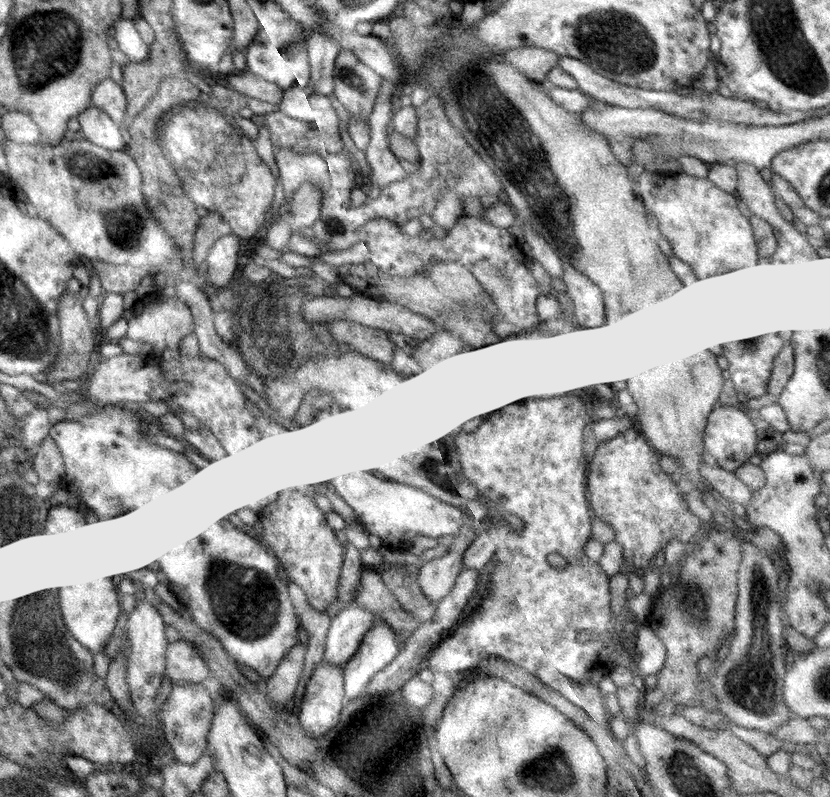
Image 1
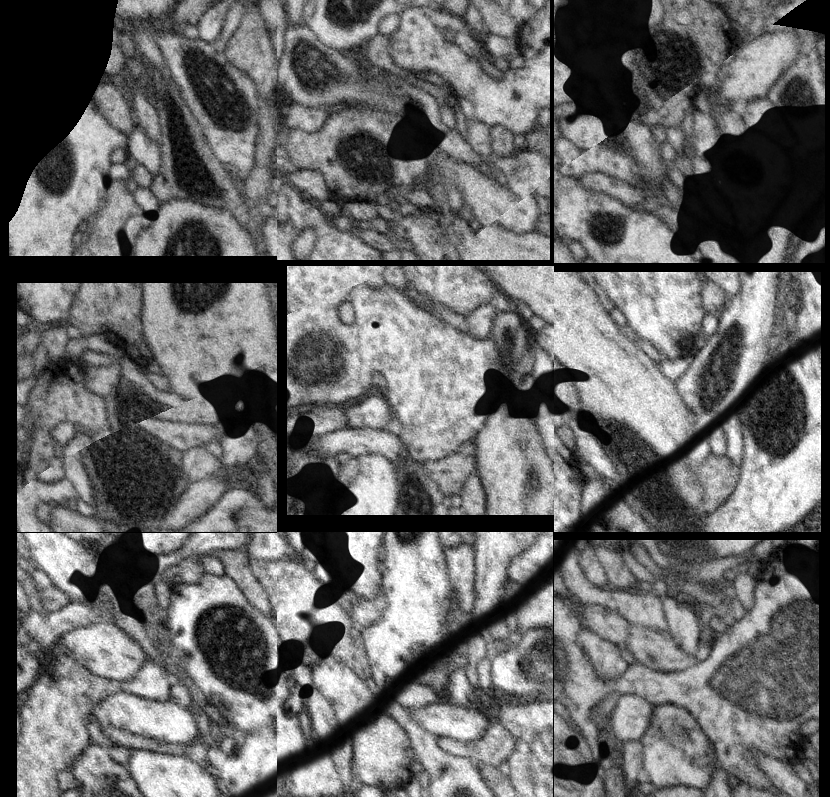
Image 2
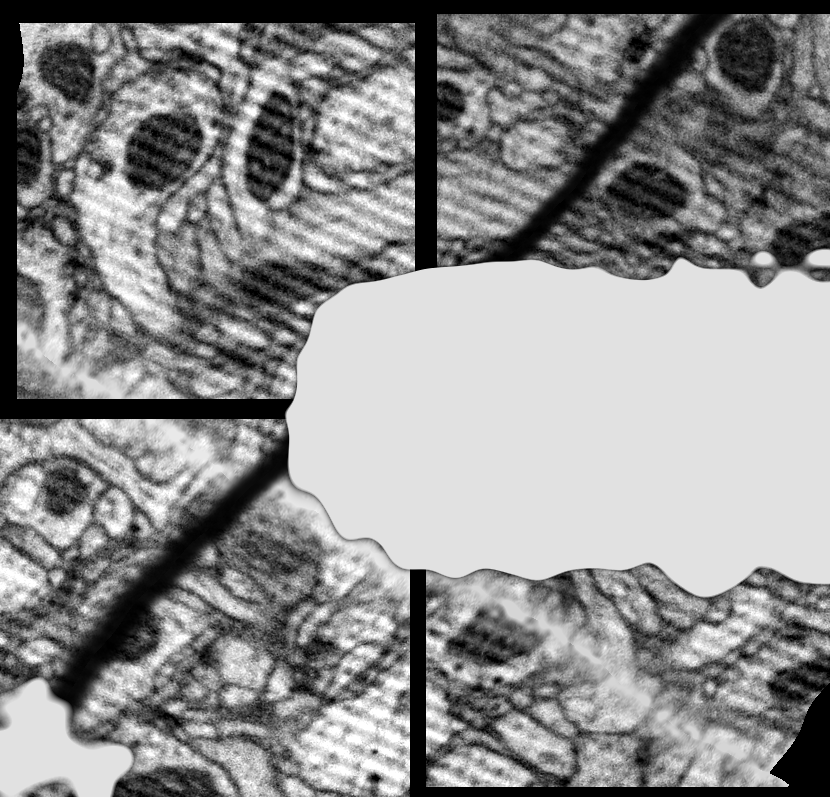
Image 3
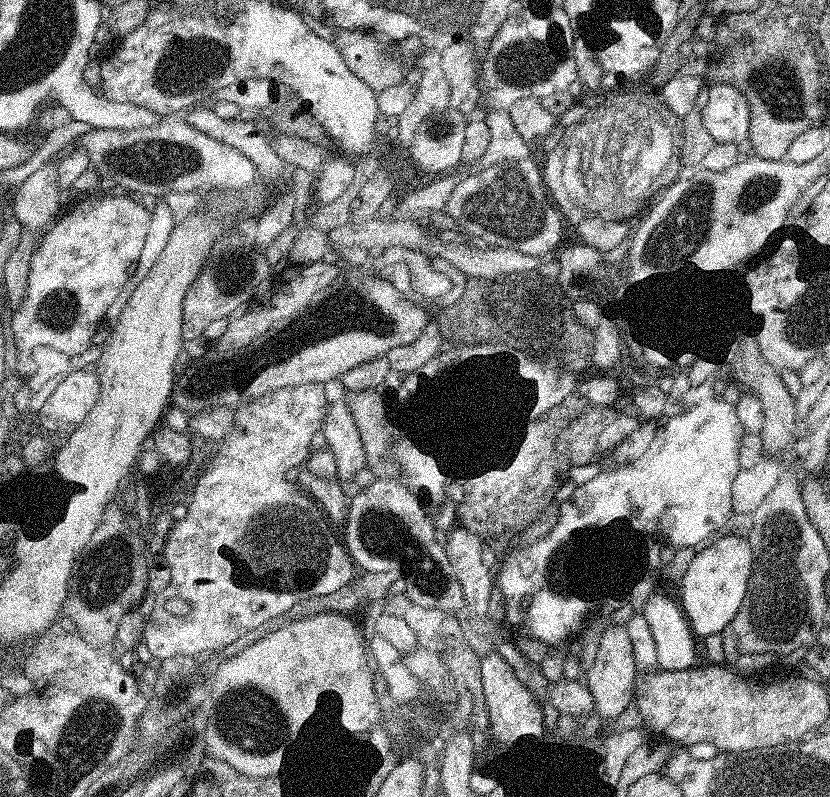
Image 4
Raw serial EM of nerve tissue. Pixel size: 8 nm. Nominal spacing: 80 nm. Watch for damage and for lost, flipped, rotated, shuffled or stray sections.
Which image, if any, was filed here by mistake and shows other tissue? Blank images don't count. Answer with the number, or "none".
none

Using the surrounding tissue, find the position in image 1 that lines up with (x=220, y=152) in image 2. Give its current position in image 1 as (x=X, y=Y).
(x=638, y=756)

